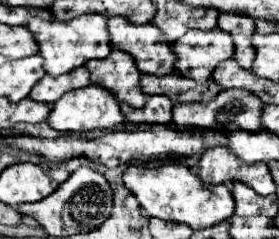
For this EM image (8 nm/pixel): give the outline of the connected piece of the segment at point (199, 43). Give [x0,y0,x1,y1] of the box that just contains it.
[172,27,234,83]

